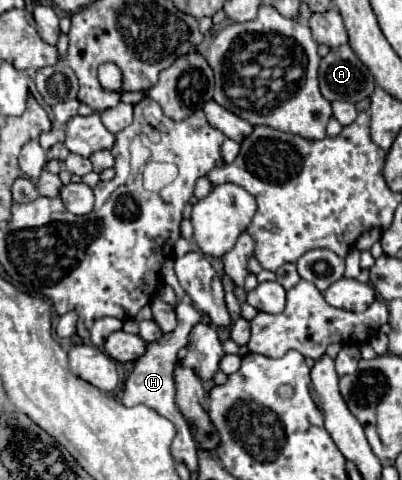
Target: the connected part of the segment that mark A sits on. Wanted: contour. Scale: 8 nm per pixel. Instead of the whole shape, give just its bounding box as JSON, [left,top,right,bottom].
[318,44,374,102]

